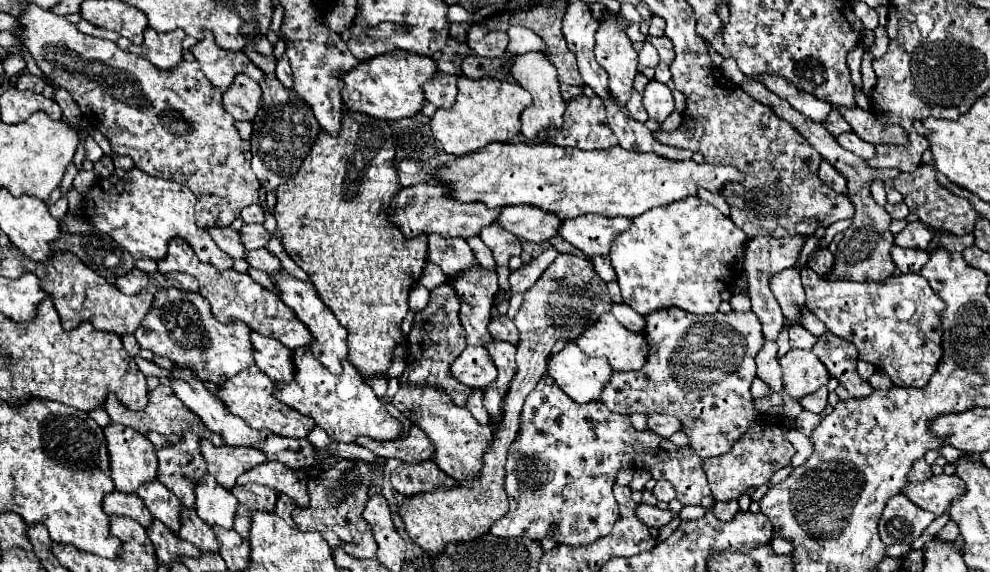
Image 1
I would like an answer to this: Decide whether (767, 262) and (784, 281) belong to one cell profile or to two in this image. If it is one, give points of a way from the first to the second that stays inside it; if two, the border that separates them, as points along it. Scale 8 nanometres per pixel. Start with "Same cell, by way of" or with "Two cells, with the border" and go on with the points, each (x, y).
Two cells, with the border (784, 319), (783, 313), (780, 311), (779, 302), (773, 296), (769, 280), (771, 276), (777, 275), (777, 272), (794, 267)

